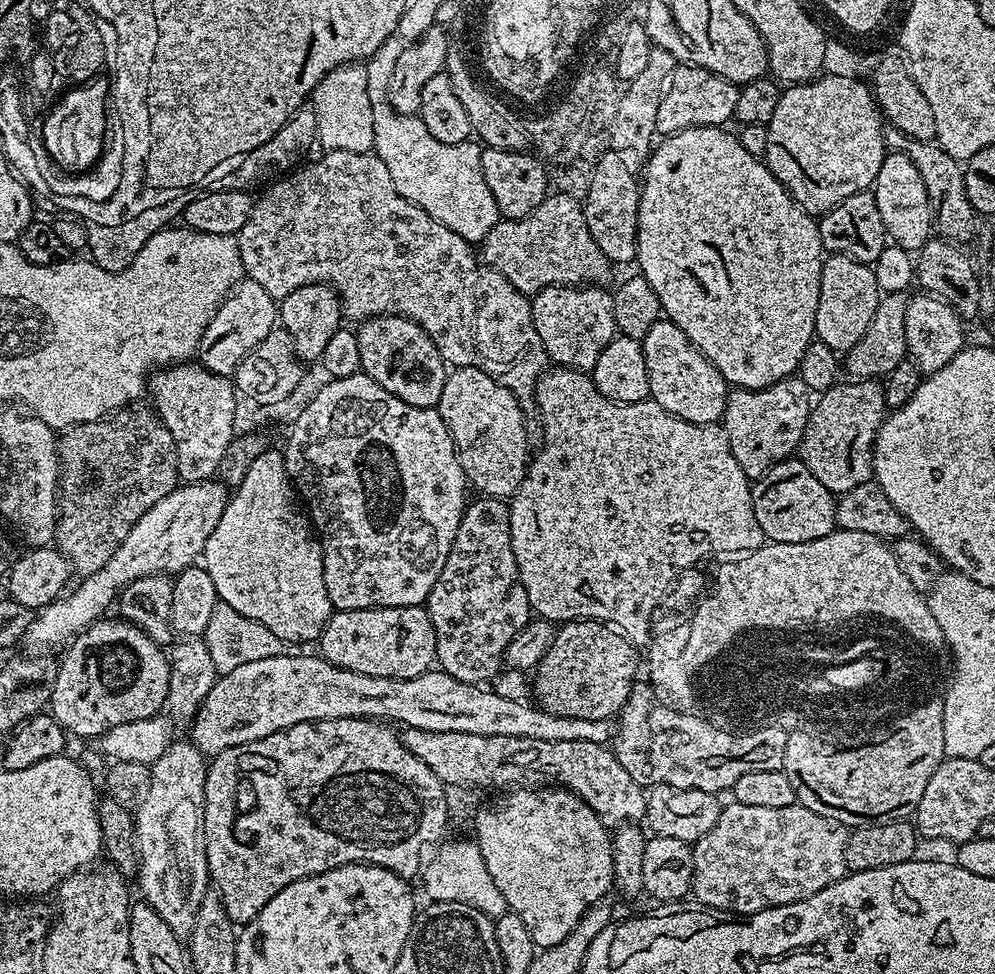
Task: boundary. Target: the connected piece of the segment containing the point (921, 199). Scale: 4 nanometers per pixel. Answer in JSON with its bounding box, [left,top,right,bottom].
[874,151,934,253]

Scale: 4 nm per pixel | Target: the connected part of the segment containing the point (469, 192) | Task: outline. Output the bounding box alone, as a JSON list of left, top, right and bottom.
[364,35,502,242]

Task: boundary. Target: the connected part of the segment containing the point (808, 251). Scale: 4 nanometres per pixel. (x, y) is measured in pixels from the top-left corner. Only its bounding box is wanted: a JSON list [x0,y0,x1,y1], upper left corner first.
[635,126,826,388]

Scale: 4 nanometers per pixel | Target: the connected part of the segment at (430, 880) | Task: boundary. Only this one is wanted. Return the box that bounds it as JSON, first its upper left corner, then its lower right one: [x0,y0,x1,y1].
[422,839,509,917]

